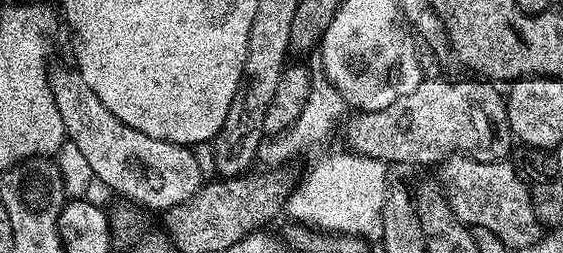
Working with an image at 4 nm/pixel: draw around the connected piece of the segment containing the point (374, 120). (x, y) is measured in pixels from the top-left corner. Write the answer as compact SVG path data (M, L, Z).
M425 78L411 94L399 98L399 102L391 102L383 110L350 115L345 128L348 151L384 161L389 166L413 163L437 166L451 154L470 156L479 162L504 161L515 144L505 118L505 102L492 83L481 83L485 84L473 80L457 80L452 84L449 80Z

